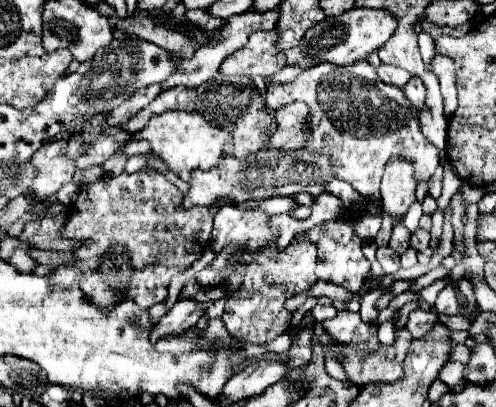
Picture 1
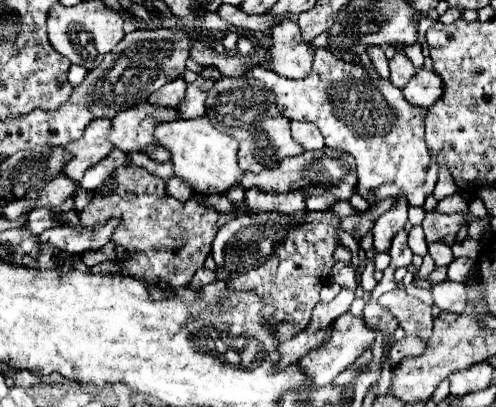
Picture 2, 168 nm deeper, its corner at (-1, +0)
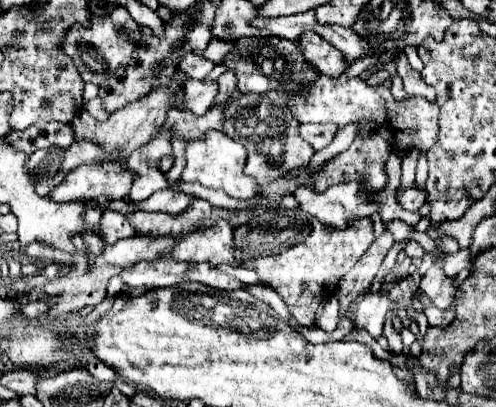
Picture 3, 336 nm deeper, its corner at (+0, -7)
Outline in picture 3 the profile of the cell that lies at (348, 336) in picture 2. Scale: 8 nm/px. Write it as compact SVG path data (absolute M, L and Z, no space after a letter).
M377 291L377 293L363 293L355 303L351 303L349 311L355 315L353 323L355 329L367 329L367 333L377 339L383 335L385 325L385 313L389 311L391 299L389 295Z

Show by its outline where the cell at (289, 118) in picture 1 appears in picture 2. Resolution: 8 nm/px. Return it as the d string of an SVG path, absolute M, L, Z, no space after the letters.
M292 122L292 136L300 144L304 144L306 150L322 150L324 148L322 134L316 128L316 124L312 124L312 122Z

